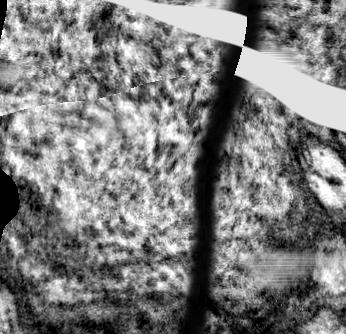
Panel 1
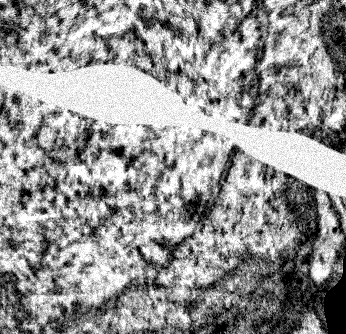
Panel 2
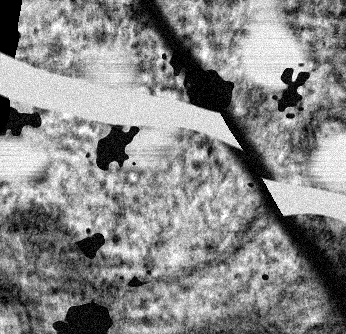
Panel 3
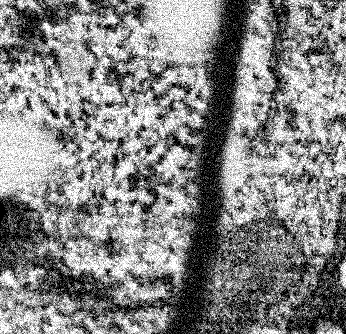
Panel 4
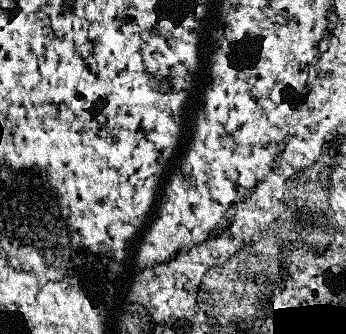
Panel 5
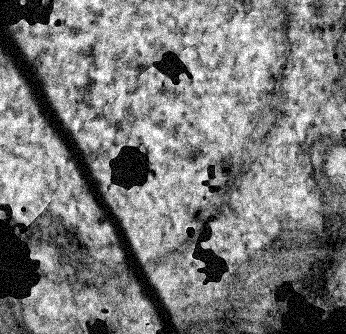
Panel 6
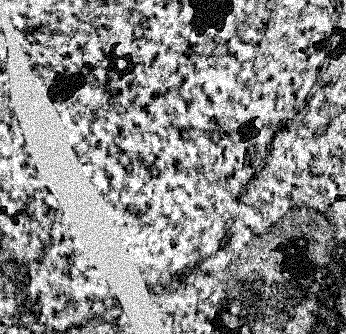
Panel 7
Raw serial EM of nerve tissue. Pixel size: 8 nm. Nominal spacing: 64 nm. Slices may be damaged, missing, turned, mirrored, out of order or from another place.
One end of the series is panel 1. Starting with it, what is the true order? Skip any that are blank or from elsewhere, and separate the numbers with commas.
1, 3, 6, 2, 7, 4, 5

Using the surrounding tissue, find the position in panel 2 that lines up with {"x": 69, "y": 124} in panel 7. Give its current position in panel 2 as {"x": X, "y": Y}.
{"x": 11, "y": 157}

